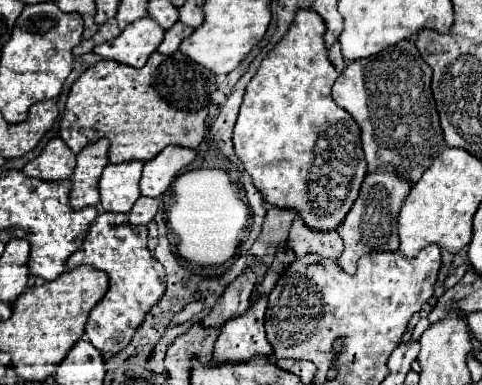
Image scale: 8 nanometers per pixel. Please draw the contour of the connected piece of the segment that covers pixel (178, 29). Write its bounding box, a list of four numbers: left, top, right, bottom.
[158,22,194,54]

